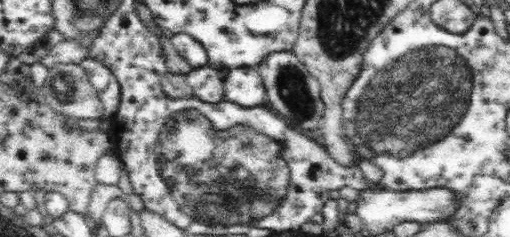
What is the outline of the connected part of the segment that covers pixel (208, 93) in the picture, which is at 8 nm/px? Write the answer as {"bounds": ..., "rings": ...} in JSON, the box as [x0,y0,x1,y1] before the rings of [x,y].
{"bounds":[184,66,224,103],"rings":[[[211,66],[191,68],[184,76],[195,97],[207,103],[217,103],[224,99],[223,78]]]}

